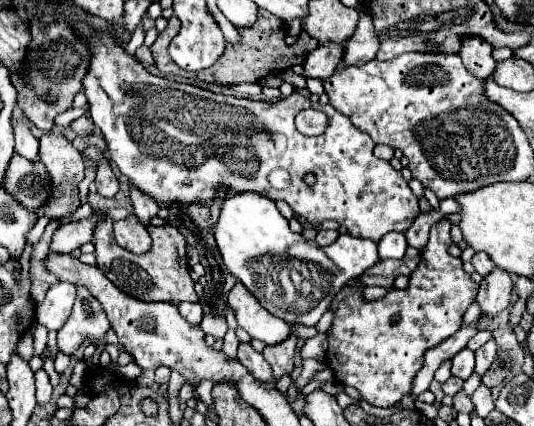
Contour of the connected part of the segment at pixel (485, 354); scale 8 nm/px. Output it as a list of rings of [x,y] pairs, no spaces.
[[[491,339],[487,345],[483,345],[483,349],[475,351],[475,359],[477,359],[475,373],[477,373],[479,377],[483,377],[483,375],[491,369],[491,363],[493,363],[495,355],[497,355],[497,345],[495,345],[493,339]]]

